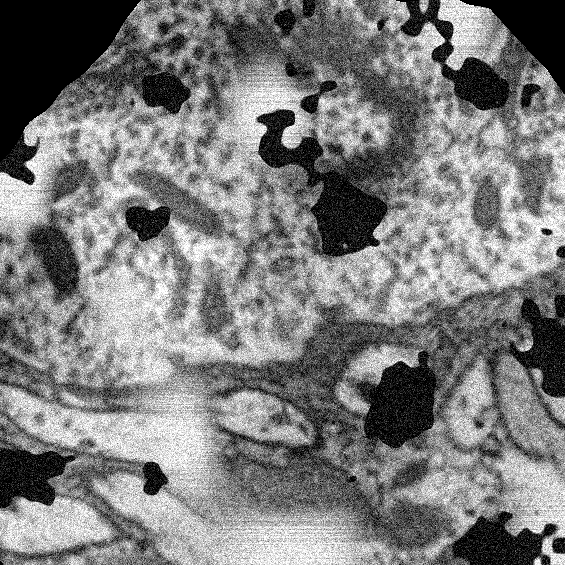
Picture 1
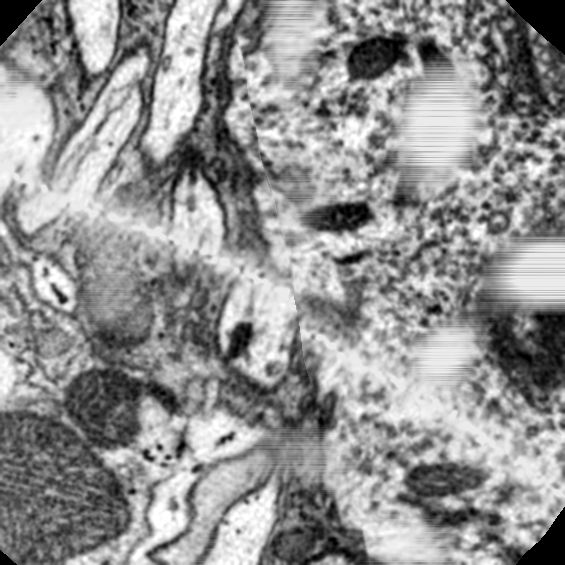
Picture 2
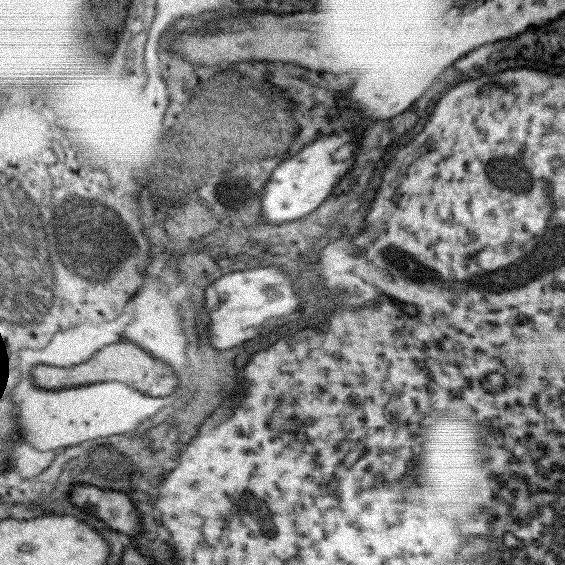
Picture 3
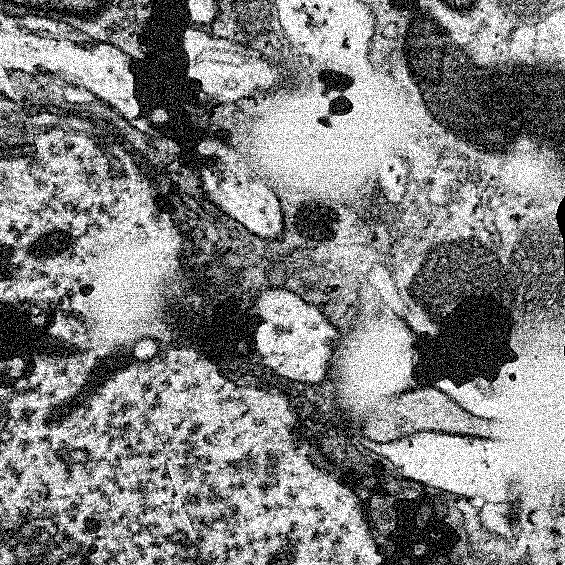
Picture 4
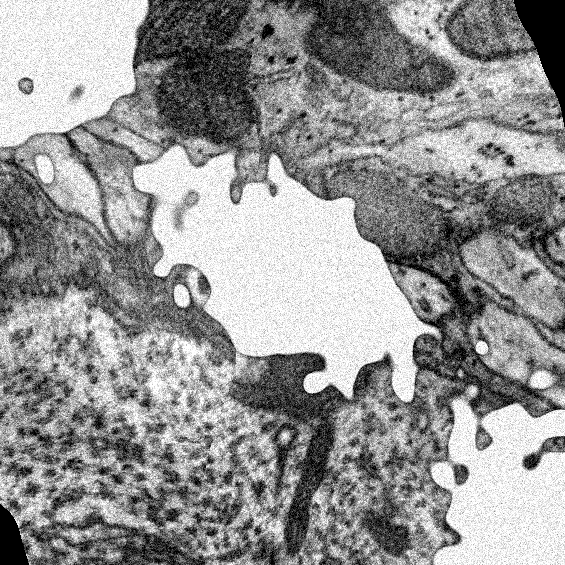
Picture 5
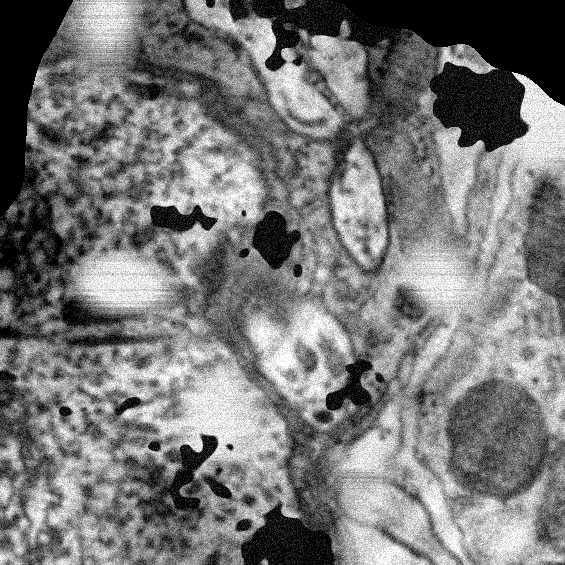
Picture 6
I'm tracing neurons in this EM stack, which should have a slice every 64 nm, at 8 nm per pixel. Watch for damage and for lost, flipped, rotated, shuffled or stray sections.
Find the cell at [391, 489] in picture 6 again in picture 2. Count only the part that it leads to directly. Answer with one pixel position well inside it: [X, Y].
[222, 487]

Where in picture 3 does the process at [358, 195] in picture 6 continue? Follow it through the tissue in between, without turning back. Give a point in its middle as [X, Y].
[299, 187]

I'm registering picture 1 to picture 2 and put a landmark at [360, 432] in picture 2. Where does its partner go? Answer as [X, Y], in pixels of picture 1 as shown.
[446, 265]

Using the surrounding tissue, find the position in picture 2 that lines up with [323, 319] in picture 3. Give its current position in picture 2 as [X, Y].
[353, 311]

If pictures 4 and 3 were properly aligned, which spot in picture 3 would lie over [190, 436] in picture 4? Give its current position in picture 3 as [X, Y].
[362, 391]

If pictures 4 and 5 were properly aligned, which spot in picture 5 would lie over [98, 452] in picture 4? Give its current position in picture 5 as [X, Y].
[254, 517]

